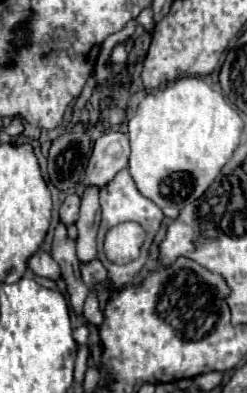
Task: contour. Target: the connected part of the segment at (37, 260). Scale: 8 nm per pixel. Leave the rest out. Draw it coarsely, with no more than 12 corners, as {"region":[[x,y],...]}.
{"region":[[36,251],[28,259],[34,275],[60,279],[60,267],[46,251]]}

